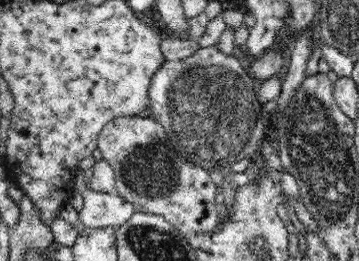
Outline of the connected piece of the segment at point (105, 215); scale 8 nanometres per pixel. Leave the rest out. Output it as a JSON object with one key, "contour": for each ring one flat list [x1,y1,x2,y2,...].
{"contour":[[83,183,77,185,77,191,84,199,83,207,78,211,79,228,119,227,136,212,134,205,116,192,93,191]]}

